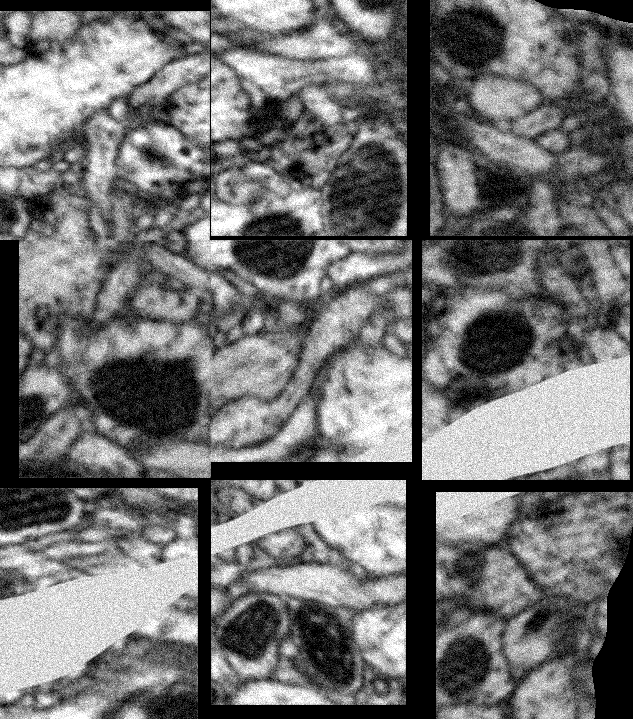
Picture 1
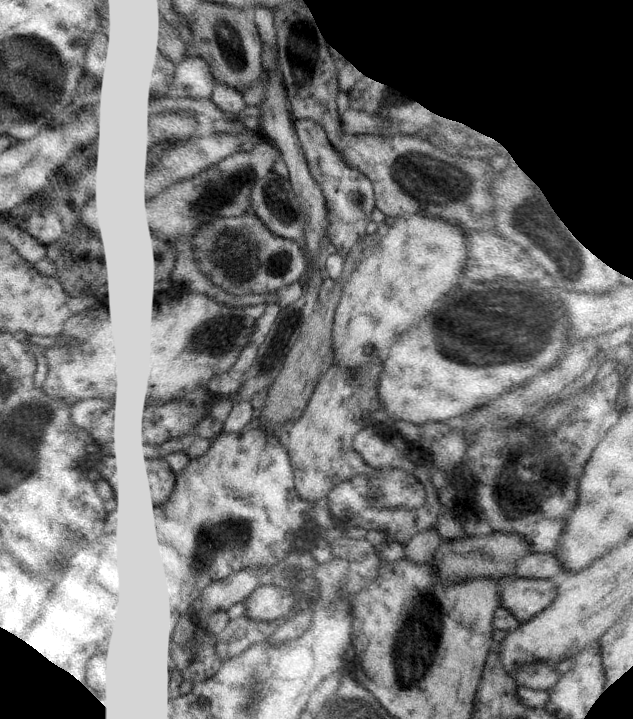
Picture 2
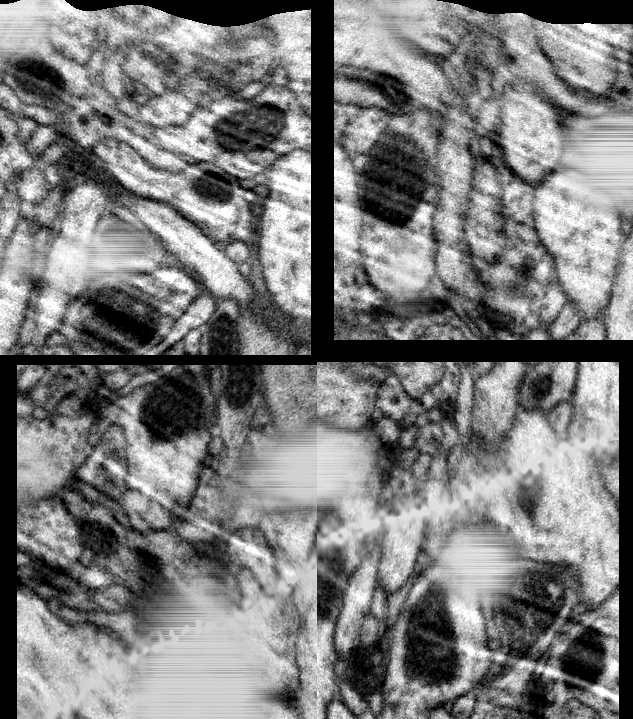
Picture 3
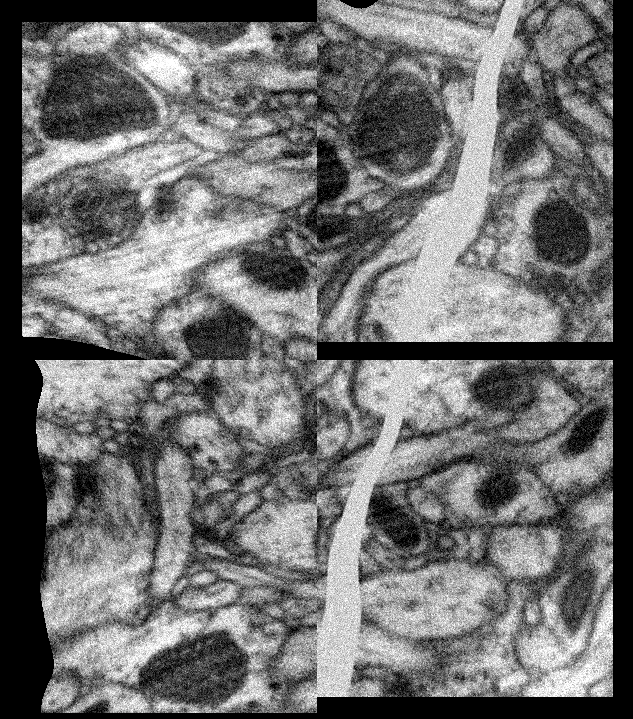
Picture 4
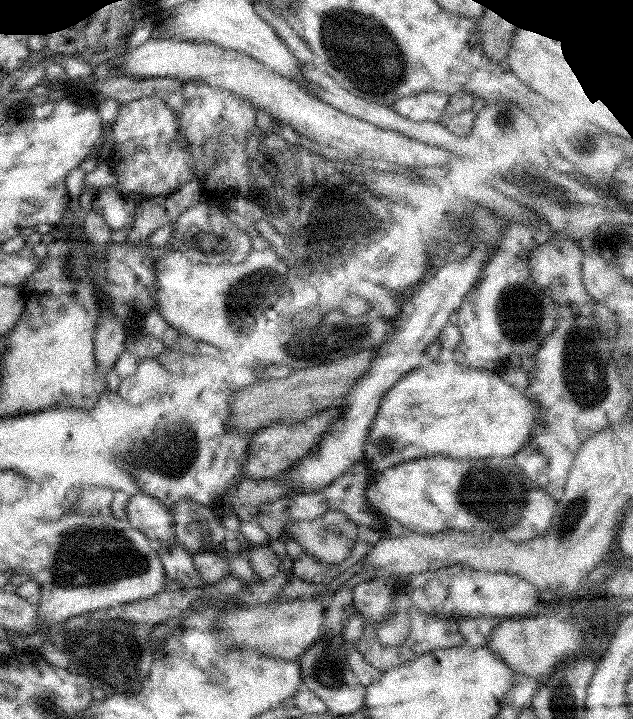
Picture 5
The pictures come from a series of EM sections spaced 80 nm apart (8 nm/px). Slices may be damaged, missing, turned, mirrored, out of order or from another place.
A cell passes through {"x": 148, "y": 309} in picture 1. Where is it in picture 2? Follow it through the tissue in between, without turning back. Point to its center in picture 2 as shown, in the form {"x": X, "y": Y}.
{"x": 155, "y": 478}

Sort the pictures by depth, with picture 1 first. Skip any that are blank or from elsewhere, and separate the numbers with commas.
1, 4, 5, 3, 2

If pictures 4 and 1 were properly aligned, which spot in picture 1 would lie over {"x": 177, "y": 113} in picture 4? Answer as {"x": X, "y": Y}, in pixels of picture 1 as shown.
{"x": 92, "y": 516}

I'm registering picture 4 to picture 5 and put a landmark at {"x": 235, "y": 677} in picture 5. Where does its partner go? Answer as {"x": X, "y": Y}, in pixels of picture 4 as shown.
{"x": 231, "y": 216}

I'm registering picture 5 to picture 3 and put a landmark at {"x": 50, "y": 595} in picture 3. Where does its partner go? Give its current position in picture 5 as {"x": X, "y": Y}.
{"x": 91, "y": 164}

